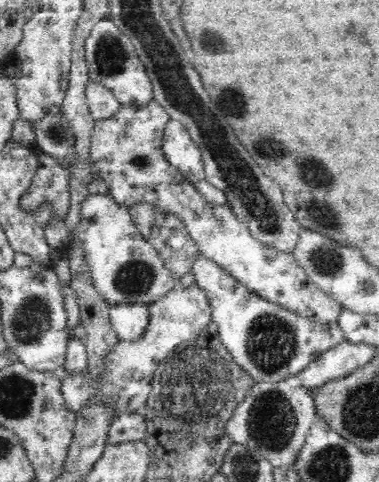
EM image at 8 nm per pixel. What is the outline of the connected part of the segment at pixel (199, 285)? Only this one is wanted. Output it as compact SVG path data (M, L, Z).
M201 252L192 259L190 271L193 284L208 299L212 322L218 326L223 344L258 382L276 382L289 375L301 375L323 353L347 340L347 333L338 321L319 321L315 316L300 314L279 301L261 297Z

